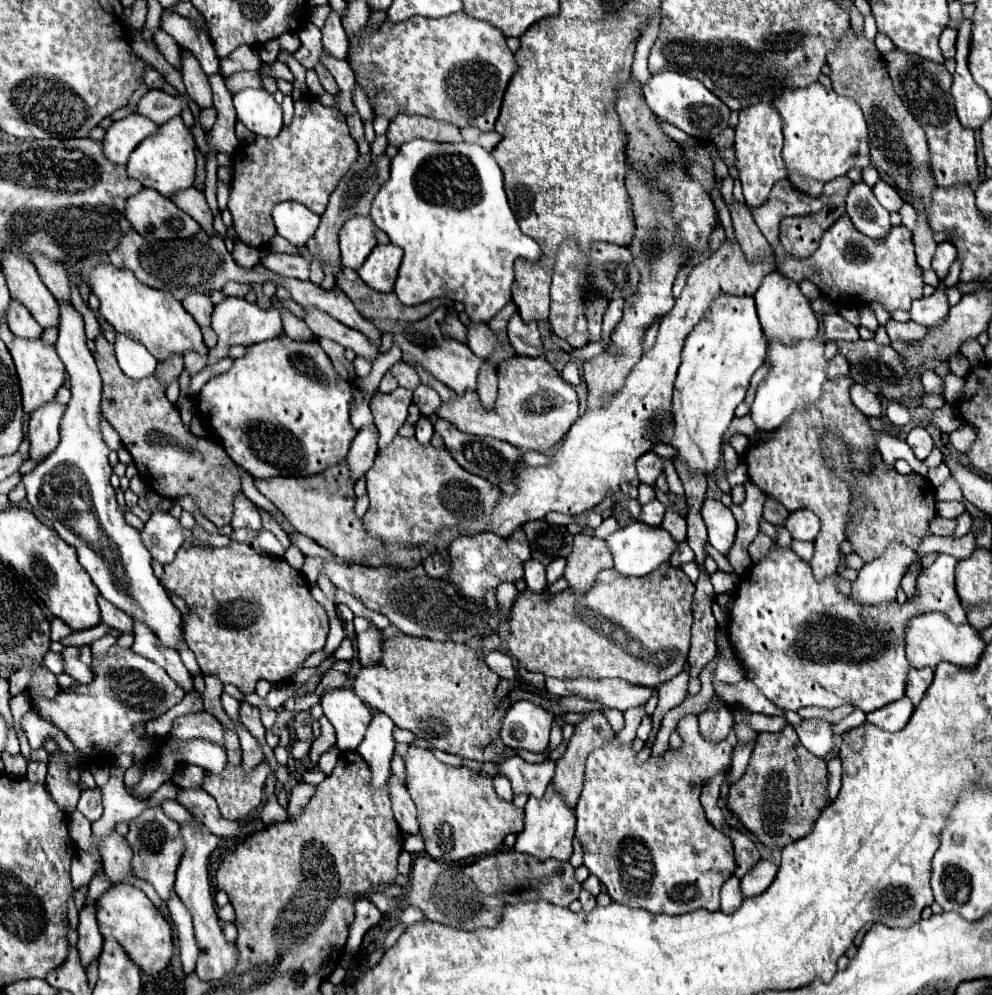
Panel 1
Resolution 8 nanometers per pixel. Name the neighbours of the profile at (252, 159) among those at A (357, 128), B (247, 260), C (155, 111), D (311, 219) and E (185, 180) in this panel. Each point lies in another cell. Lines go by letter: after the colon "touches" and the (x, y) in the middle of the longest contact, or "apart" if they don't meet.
A: touches (349, 130)
B: touches (249, 245)
C: apart
D: touches (293, 201)
E: apart

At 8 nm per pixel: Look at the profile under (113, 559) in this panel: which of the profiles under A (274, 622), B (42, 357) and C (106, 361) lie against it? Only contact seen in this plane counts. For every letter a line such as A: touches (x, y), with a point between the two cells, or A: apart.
A: touches (181, 629)
B: touches (61, 360)
C: touches (101, 383)

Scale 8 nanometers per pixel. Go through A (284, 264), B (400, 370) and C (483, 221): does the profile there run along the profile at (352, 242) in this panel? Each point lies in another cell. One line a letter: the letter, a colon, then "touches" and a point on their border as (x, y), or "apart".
A: apart
B: apart
C: touches (372, 220)

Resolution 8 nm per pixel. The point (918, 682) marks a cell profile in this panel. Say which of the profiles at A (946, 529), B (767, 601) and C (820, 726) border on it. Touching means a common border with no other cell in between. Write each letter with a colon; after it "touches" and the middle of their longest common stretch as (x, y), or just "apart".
A: apart
B: touches (906, 682)
C: apart

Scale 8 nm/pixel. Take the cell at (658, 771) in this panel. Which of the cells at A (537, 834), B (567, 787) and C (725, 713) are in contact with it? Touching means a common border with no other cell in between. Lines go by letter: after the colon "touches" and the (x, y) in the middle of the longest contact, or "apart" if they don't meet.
A: touches (576, 822)
B: touches (584, 769)
C: touches (703, 735)

